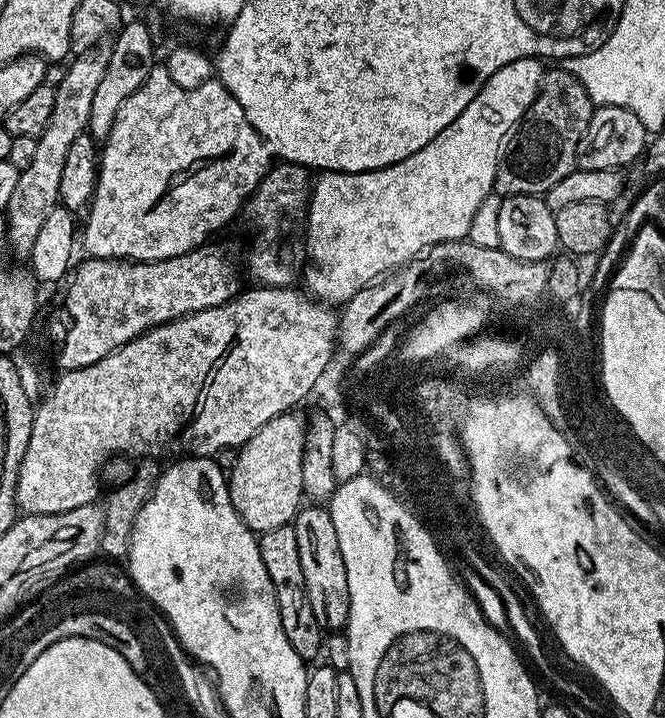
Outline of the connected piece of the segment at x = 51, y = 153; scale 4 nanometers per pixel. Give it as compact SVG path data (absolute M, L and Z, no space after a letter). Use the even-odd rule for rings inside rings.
M101 46L91 52L82 52L75 57L72 65L65 67L65 76L55 87L54 114L50 114L50 122L41 136L36 137L38 151L34 154L30 166L21 169L18 186L14 186L14 194L10 194L6 223L8 226L8 243L11 251L24 258L31 257L34 238L38 238L38 230L50 210L60 204L59 184L62 183L62 169L66 163L66 153L79 136L85 135L90 122L90 106L94 103L94 93L98 91L98 82L106 75L109 49Z

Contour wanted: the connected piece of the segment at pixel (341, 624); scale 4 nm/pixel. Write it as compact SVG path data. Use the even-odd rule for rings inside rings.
M304 506L296 514L294 527L298 534L302 578L306 578L306 598L310 598L314 618L318 618L318 626L322 630L339 633L348 626L350 590L346 582L346 562L342 562L342 550L338 550L338 533L334 531L334 522L327 507Z

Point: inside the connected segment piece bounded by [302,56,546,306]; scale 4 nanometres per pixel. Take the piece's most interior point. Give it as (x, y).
(362, 226)

